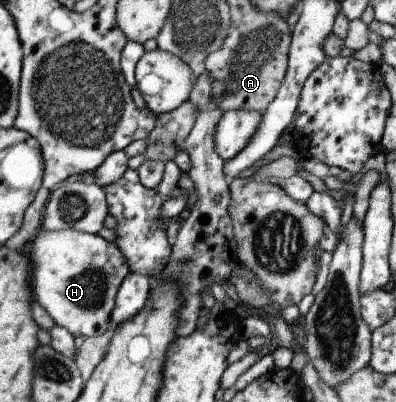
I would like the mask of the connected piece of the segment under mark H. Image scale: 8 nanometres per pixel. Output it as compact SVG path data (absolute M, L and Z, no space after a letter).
M71 228L61 231L43 231L41 235L37 234L37 238L33 241L31 245L31 263L33 263L33 269L30 267L30 284L33 285L32 291L37 295L37 303L41 303L45 307L45 311L53 318L57 326L64 327L69 333L72 333L74 337L81 335L81 337L88 338L89 336L95 337L100 336L102 333L107 331L110 325L110 319L112 316L112 311L114 308L114 301L116 298L117 290L121 285L125 276L130 272L129 264L126 262L126 257L122 254L119 246L115 242L110 242L109 240L103 239L99 234L88 234L85 232L78 232Z

